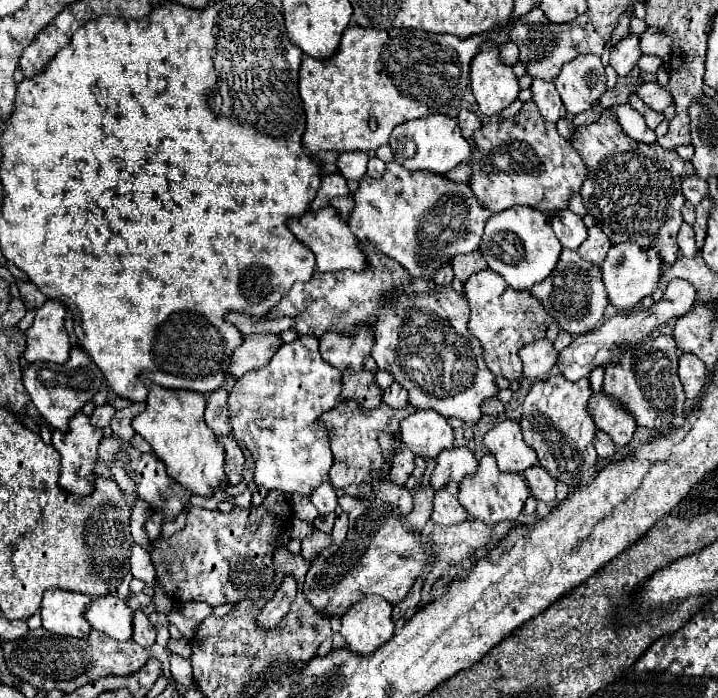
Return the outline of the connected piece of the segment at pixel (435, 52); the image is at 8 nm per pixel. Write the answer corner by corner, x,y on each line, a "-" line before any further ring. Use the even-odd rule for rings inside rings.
361,26
347,28
333,56
323,60
305,56
301,62
299,92
307,116
303,148
311,154
321,150
377,150
389,142
391,130
401,122
431,114
457,116
469,84
469,62
481,42
481,34
457,38
409,28
389,32
-
371,116
379,122
375,132
367,124

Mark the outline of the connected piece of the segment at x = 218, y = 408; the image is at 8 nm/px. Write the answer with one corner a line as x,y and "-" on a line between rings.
219,388
207,394
205,422
213,430
215,436
227,436
231,432
227,424
227,398
229,398
229,392
225,388

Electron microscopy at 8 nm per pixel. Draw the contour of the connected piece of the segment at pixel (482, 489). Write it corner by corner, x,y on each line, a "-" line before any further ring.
485,454
479,460
479,468
473,474
473,478
465,478
465,482
459,484
461,506
471,514
471,518
477,518
485,524
497,524
501,520
517,520
519,514
523,512
527,498
529,498
529,486
525,482
525,476
505,474
497,470
497,462
493,454

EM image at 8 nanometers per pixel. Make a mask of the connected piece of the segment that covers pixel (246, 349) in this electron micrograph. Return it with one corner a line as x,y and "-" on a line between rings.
279,334
245,336
245,342
231,356
229,374
241,378
245,372
265,366
281,346
283,340

